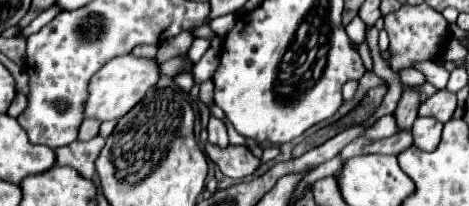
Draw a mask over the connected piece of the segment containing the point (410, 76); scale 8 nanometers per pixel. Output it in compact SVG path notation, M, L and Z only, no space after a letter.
M402 69L400 79L402 79L404 85L410 85L410 87L420 87L422 83L426 83L426 77L420 71L414 71L414 69Z

